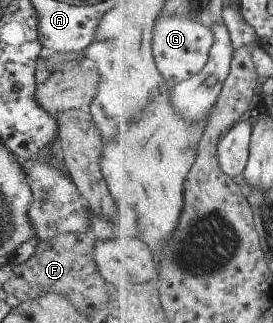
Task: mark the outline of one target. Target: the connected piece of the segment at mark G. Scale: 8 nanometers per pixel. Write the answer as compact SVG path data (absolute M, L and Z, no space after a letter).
M159 16L155 26L153 53L157 67L166 81L180 84L196 76L209 61L209 52L213 48L212 28L184 17Z

